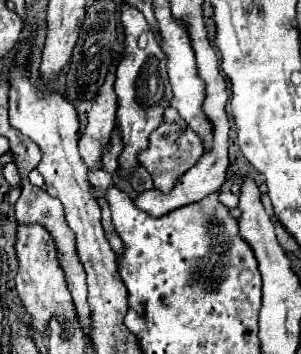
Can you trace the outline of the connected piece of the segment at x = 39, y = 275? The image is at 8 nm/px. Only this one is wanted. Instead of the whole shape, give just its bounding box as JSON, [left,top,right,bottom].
[16,224,74,332]

